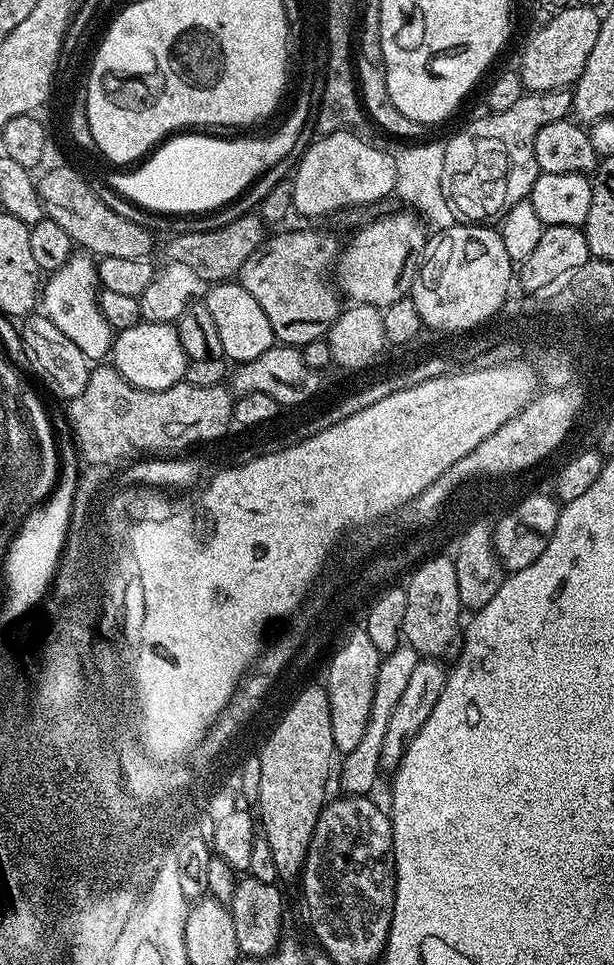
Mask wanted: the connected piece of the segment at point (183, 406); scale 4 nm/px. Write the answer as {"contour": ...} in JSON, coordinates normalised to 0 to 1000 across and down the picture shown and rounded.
{"contour":[[[156,379],[148,382],[145,395],[134,408],[112,413],[107,438],[117,448],[127,448],[134,460],[176,462],[179,450],[208,450],[221,456],[223,463],[241,466],[272,466],[303,461],[322,454],[339,454],[344,458],[358,456],[371,439],[379,438],[378,420],[381,410],[365,398],[316,400],[295,396],[270,404],[246,406],[218,401],[189,381]]]}

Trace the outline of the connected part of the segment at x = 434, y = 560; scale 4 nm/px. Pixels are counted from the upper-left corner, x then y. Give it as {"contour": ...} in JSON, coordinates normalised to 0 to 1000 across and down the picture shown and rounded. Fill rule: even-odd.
{"contour":[[[699,575],[669,590],[671,598],[658,609],[661,636],[655,659],[663,670],[682,676],[686,681],[718,686],[735,685],[749,679],[752,670],[752,627],[746,620],[746,595],[743,582],[735,575]],[[731,683],[731,684],[730,684]]]}

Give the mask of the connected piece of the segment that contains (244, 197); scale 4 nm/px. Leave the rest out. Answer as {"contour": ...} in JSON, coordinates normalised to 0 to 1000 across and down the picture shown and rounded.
{"contour":[[[471,155],[453,169],[443,170],[419,187],[412,187],[393,203],[386,203],[383,207],[362,212],[360,216],[350,216],[347,220],[322,220],[318,222],[262,222],[257,220],[243,220],[228,216],[215,207],[205,206],[199,200],[192,200],[182,196],[174,185],[151,185],[148,193],[153,201],[160,201],[160,205],[166,205],[166,209],[173,209],[173,213],[179,213],[179,218],[186,218],[186,222],[199,222],[199,226],[212,226],[212,230],[233,232],[246,237],[249,241],[274,240],[272,242],[292,242],[295,240],[340,240],[350,236],[360,236],[375,230],[381,230],[391,224],[415,221],[422,217],[427,205],[433,205],[433,201],[440,201],[440,197],[446,197],[446,193],[453,193],[453,189],[471,185],[477,181],[482,171],[489,169],[489,163],[490,159],[487,156]]]}

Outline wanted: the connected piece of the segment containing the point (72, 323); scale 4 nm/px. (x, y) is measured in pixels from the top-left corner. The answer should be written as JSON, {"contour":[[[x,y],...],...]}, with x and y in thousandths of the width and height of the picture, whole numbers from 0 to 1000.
{"contour":[[[125,260],[111,268],[107,276],[80,285],[65,307],[72,326],[130,361],[147,375],[168,374],[163,372],[181,366],[187,351],[187,343],[161,319],[163,297],[156,276],[158,270],[145,262]]]}

